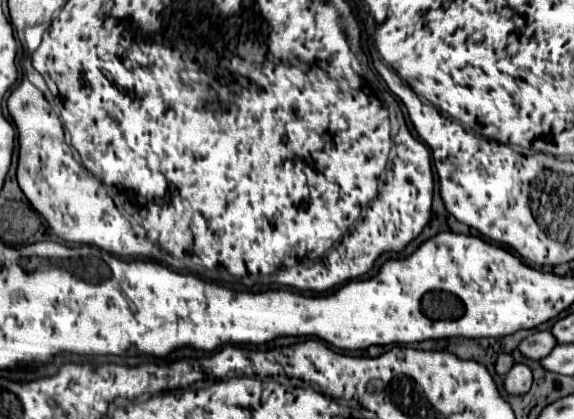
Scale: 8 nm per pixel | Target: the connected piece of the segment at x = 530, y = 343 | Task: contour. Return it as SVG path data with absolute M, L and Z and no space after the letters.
M538 331L532 333L530 337L526 337L520 343L520 351L530 357L530 359L542 359L546 357L554 347L558 345L558 341L554 339L554 335L550 331Z

